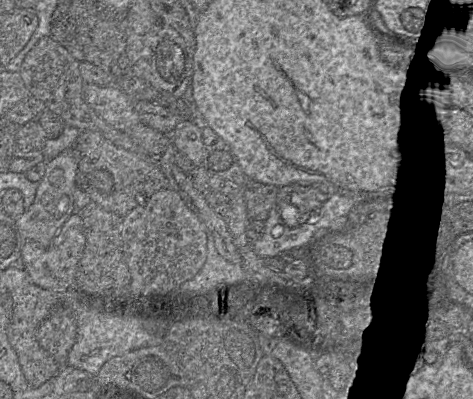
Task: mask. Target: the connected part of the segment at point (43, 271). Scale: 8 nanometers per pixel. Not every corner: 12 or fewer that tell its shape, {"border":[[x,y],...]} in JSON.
{"border":[[73,213],[49,246],[25,242],[25,271],[44,289],[74,288],[85,245]]}

